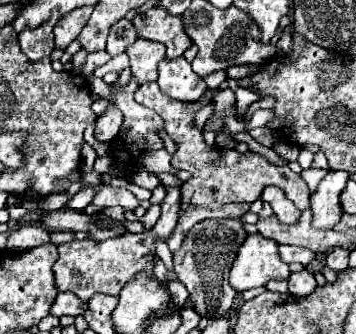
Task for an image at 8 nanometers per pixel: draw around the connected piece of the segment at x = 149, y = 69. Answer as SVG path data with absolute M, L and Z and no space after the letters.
M136 39L136 43L132 43L126 49L126 53L130 57L132 77L136 79L138 85L158 79L158 63L164 61L162 43L150 43L144 39Z

